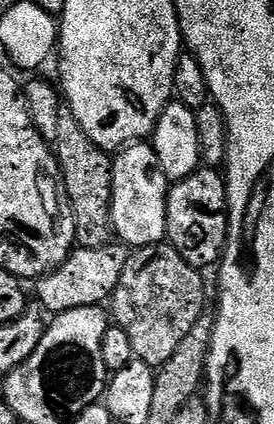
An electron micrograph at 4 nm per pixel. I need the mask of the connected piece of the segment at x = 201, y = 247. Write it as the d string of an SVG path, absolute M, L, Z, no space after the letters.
M200 169L189 177L172 182L167 193L167 237L166 242L185 257L190 267L214 268L227 248L227 180L218 170Z

